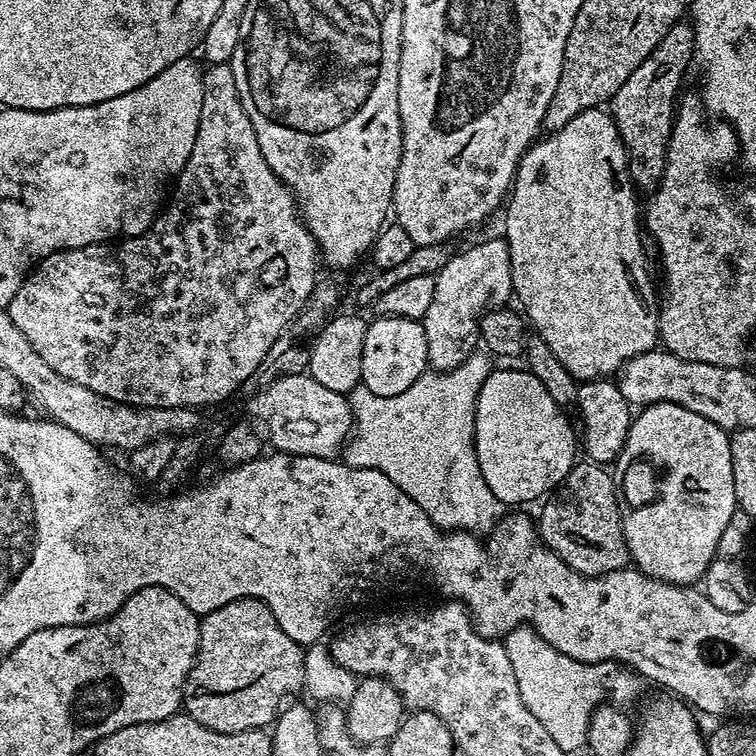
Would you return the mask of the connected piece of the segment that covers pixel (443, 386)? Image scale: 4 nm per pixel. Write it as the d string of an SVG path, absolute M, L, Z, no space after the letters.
M479 354L467 356L458 367L451 368L449 372L425 371L424 375L417 378L414 382L414 386L402 390L402 394L379 396L363 386L354 389L350 393L354 431L351 433L350 443L346 448L346 462L351 468L377 468L379 472L386 474L386 478L390 478L390 482L398 485L433 520L436 527L473 534L484 534L495 528L506 512L506 505L492 493L490 486L486 486L486 478L482 478L482 470L478 466L478 458L476 457L476 403L478 402L478 396L490 371L490 365L488 365L487 360L489 357L487 355L484 356L479 356Z

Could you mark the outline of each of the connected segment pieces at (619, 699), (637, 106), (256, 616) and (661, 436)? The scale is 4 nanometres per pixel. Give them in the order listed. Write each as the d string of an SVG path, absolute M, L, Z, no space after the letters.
M527 626L515 628L502 640L506 654L510 658L510 666L514 666L514 678L518 680L518 694L522 694L522 702L526 702L526 710L546 726L546 734L562 746L566 754L572 754L579 748L583 749L588 742L588 723L596 705L611 702L617 706L624 706L627 700L636 696L637 677L627 667L616 662L607 664L583 664L572 658L566 658L554 646L550 646L543 638Z
M691 23L676 24L668 31L666 38L658 42L656 49L640 63L638 70L634 70L634 74L630 74L630 78L618 86L618 94L611 98L610 115L627 151L628 173L633 187L639 193L655 192L665 173L669 134L678 107L676 95L680 92L684 71L688 64L690 68L693 63L695 51Z
M248 597L246 599L236 599L234 602L227 603L226 606L218 610L210 611L200 619L199 628L199 648L196 651L195 662L192 664L192 670L187 676L187 682L184 683L184 698L182 706L185 715L194 718L199 725L206 726L210 730L218 730L219 733L240 733L248 729L269 727L275 723L276 717L280 715L283 708L290 699L293 699L298 692L305 689L305 649L303 645L294 642L292 638L279 626L277 619L274 618L273 611L270 610L267 603L260 599Z
M668 402L649 404L641 407L635 413L624 448L620 452L620 460L624 462L628 460L624 473L618 476L618 499L622 505L624 537L626 538L626 546L628 547L631 563L639 571L643 572L645 576L658 580L662 584L692 586L697 582L703 581L707 568L717 558L716 547L718 546L718 538L722 538L722 530L726 530L726 522L730 522L730 514L734 514L738 510L736 507L736 495L734 494L734 466L730 462L729 433L714 422L710 422L710 418L702 418L702 414L694 414L694 410L686 410L682 406Z

